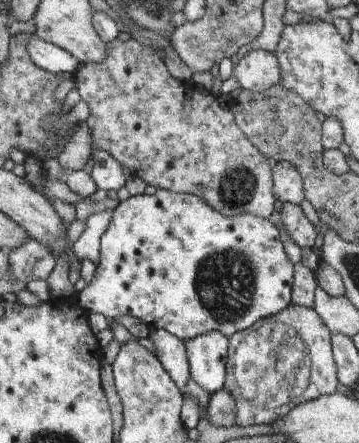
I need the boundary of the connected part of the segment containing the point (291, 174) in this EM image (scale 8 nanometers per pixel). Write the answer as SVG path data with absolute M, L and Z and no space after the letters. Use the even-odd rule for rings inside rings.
M278 161L273 172L276 174L277 200L300 205L305 198L305 186L299 170L291 162Z

